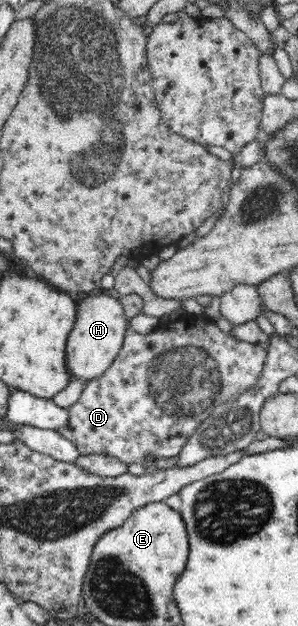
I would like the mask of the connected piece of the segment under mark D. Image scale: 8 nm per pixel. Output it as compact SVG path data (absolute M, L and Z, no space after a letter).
M184 312L149 334L139 334L127 324L123 346L111 367L99 378L86 382L77 402L67 409L67 422L55 431L73 442L81 455L112 456L126 465L141 463L145 456L173 458L209 418L214 406L234 401L255 386L266 359L265 345L235 339L202 315Z

